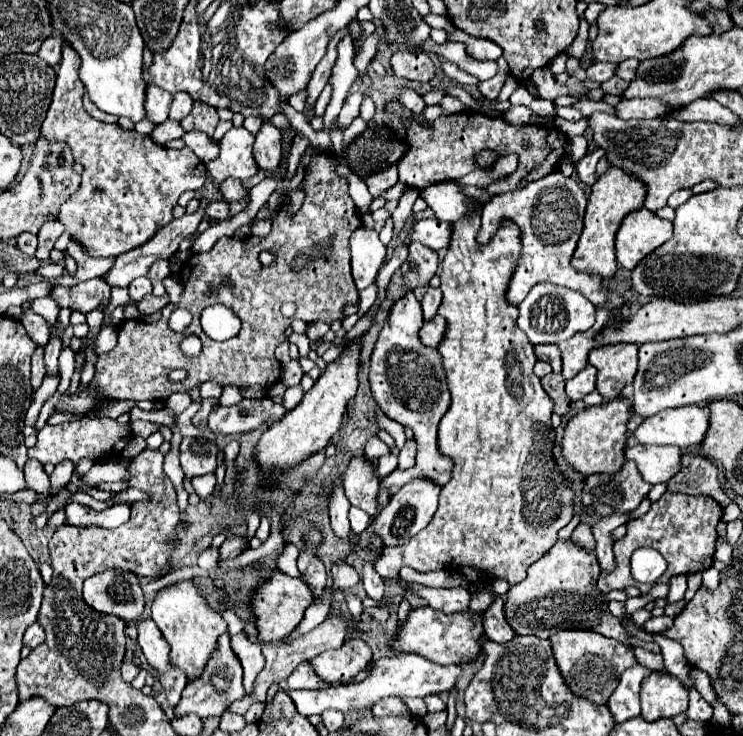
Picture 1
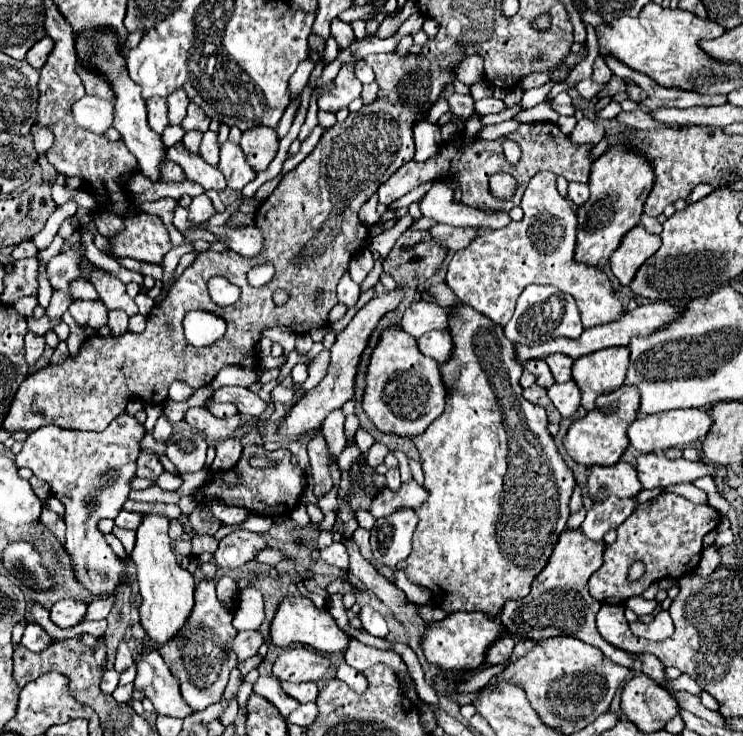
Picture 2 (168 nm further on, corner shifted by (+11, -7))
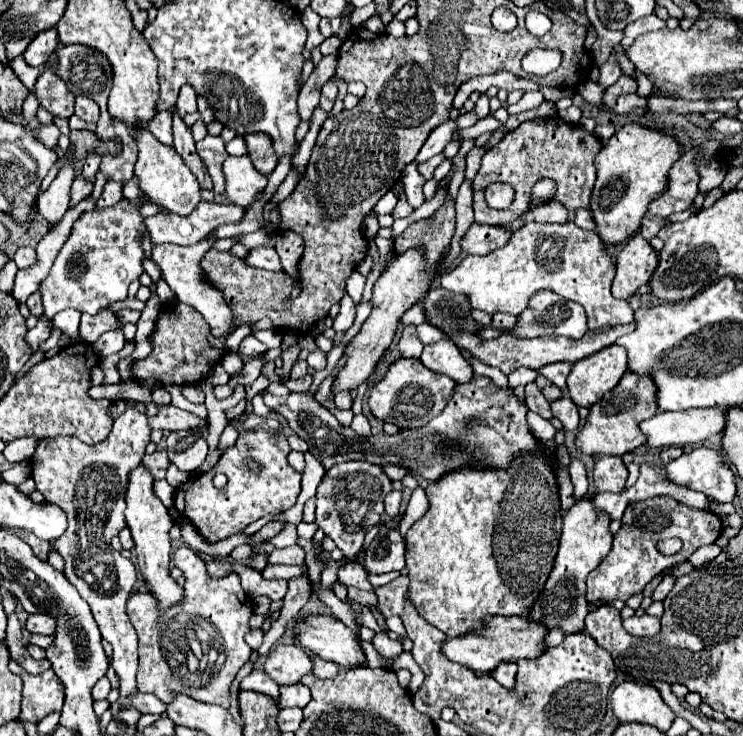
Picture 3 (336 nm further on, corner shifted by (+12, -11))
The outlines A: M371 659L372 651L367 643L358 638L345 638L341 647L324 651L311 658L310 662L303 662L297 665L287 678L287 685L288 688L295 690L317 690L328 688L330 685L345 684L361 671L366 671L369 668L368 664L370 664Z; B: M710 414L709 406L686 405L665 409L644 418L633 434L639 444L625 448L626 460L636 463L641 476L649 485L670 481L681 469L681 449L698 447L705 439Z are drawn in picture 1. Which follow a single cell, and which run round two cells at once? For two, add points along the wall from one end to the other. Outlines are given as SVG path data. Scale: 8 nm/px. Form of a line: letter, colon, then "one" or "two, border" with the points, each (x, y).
A: two, border (309, 662), (308, 664), (313, 671), (329, 685)
B: two, border (639, 444), (667, 444), (681, 448)

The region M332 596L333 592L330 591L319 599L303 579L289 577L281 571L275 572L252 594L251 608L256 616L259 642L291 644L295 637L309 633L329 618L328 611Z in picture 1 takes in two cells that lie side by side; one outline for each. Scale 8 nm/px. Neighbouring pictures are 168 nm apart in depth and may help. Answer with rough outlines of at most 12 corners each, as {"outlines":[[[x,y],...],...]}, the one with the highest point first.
{"outlines":[[[281,571],[252,594],[259,642],[282,643],[317,598]],[[333,592],[317,598],[305,611],[283,644],[291,644],[295,637],[309,633],[329,618]]]}

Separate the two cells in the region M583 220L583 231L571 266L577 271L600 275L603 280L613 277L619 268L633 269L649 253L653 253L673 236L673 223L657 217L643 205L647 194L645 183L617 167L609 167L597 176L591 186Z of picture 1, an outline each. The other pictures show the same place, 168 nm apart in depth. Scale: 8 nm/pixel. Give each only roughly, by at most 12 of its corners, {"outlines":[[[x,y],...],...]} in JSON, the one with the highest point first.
{"outlines":[[[609,167],[591,186],[571,266],[613,277],[615,239],[647,188]],[[644,206],[615,239],[619,268],[633,269],[673,236],[673,223]]]}

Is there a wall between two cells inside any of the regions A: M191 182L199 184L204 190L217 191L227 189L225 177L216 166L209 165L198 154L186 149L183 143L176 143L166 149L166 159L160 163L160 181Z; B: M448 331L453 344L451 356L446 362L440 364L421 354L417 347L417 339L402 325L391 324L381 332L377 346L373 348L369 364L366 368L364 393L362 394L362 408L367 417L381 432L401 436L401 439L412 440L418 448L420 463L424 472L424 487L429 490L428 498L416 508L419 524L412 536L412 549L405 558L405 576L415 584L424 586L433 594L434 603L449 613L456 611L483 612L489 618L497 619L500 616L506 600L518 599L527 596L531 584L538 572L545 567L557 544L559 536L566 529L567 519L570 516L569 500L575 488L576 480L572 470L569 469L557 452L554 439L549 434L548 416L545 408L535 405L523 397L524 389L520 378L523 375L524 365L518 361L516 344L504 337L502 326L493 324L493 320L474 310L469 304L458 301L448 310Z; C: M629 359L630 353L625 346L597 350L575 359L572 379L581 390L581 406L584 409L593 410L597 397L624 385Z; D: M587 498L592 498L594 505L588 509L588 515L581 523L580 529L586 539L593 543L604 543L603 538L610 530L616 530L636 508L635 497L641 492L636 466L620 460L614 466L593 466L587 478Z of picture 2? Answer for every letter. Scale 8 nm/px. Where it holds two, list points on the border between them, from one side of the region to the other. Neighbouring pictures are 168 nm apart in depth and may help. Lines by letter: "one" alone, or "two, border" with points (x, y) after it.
A: two, border (166, 159), (175, 161), (188, 179)
B: two, border (439, 365), (438, 372), (445, 390), (444, 408), (422, 434), (415, 435), (410, 439)
C: one
D: two, border (634, 497), (610, 497), (594, 503)

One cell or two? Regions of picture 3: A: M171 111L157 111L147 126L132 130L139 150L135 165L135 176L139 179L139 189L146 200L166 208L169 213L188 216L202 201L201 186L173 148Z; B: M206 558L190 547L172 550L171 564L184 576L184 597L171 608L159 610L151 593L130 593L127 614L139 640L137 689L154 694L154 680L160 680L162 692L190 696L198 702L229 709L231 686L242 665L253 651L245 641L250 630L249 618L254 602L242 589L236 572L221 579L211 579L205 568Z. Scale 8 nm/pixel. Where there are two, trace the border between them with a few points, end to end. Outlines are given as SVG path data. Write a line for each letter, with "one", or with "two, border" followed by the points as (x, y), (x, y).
A: two, border (146, 126), (150, 133), (161, 143), (172, 146)
B: one

